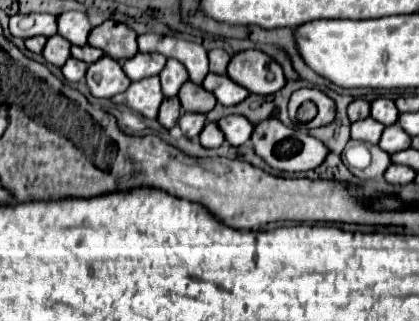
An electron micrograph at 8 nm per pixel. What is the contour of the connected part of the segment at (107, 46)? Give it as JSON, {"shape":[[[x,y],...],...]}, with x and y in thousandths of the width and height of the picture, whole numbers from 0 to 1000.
{"shape":[[[248,65],[243,78],[224,84],[215,97],[210,140],[243,153],[253,171],[263,171],[277,190],[310,184],[329,165],[325,103],[296,72],[277,72],[277,65]]]}

